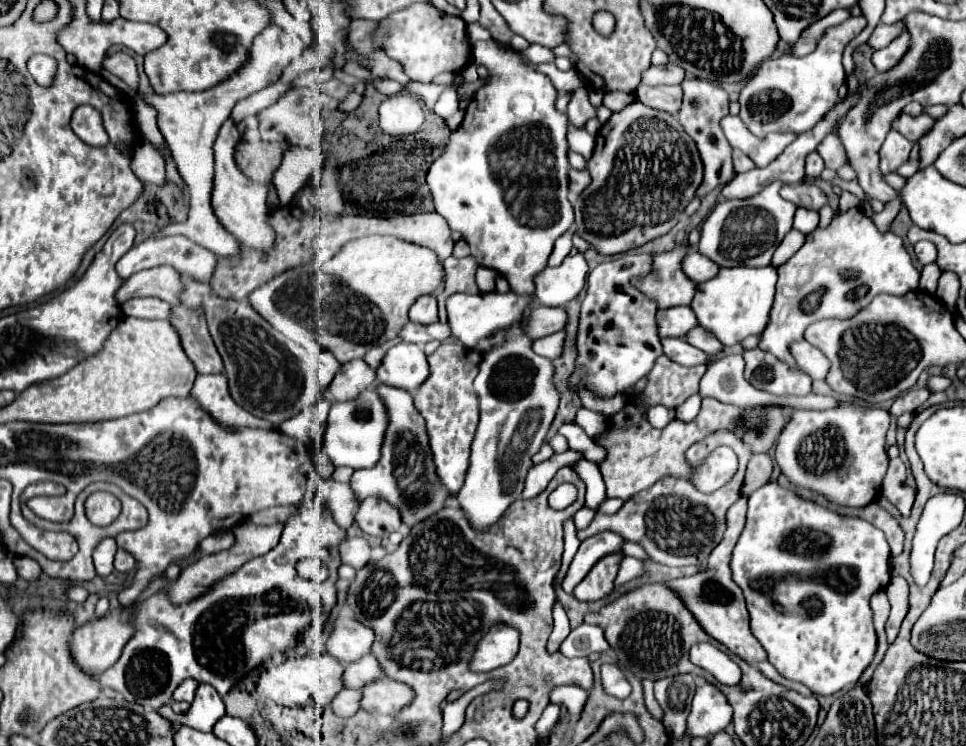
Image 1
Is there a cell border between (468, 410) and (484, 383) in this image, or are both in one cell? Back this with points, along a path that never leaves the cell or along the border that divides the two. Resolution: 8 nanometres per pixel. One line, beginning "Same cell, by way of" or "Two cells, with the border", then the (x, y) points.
Two cells, with the border (470, 465), (472, 443), (475, 439), (480, 420), (478, 396), (475, 392), (474, 381), (477, 374), (479, 374), (479, 364), (482, 362), (483, 355)

